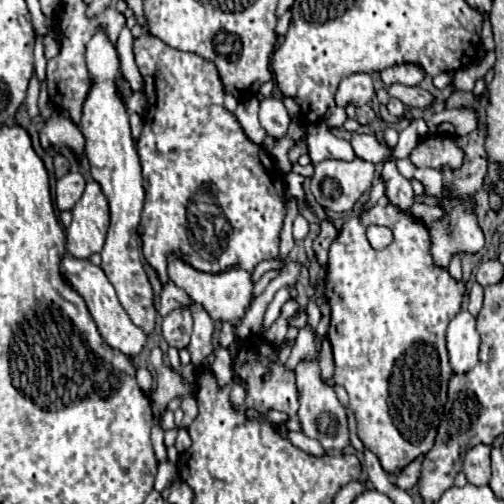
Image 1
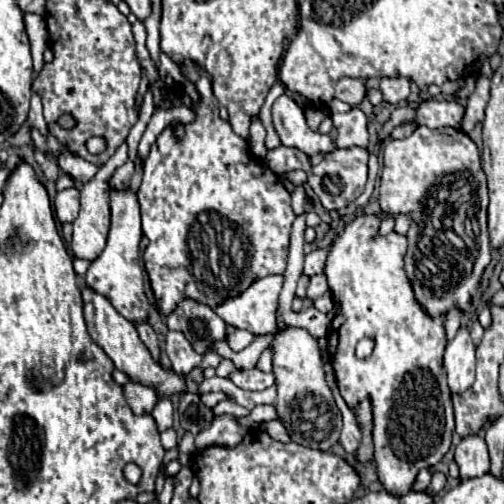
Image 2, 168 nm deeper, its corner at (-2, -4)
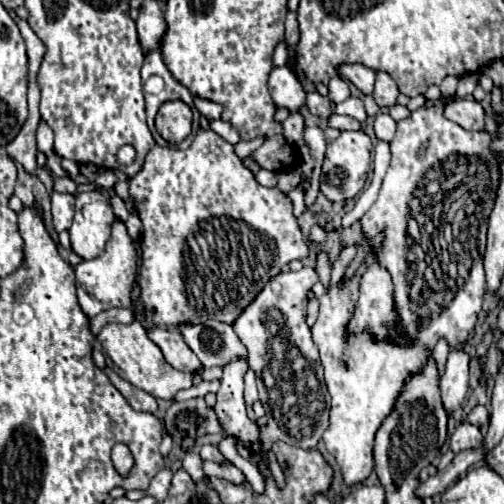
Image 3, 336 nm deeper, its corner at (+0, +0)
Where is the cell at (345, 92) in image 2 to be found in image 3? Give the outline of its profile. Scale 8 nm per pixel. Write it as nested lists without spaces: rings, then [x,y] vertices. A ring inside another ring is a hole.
[[[336,75],[336,77],[332,77],[330,79],[330,83],[328,83],[328,97],[330,97],[330,101],[332,103],[342,103],[344,99],[348,99],[350,97],[350,89],[348,89],[348,83],[340,77],[340,75]]]

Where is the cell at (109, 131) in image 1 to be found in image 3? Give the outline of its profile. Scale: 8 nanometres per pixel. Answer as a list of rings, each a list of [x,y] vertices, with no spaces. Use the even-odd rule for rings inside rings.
[[[114,221],[112,237],[106,245],[106,251],[90,261],[82,261],[76,265],[76,289],[78,289],[78,301],[82,311],[88,317],[96,317],[100,311],[112,309],[112,307],[132,307],[130,301],[130,289],[136,279],[136,251],[132,245],[132,239],[126,231],[126,225],[122,221]]]

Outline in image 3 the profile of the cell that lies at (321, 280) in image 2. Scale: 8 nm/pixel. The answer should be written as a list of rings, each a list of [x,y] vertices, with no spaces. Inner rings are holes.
[[[446,77],[440,83],[442,103],[438,107],[436,105],[420,107],[412,111],[410,117],[398,121],[398,131],[394,139],[390,141],[392,161],[384,175],[380,195],[376,203],[360,219],[362,237],[366,241],[378,235],[384,235],[380,249],[370,249],[362,265],[356,269],[356,273],[350,279],[346,279],[344,285],[338,283],[332,289],[324,289],[322,283],[316,283],[312,287],[320,305],[318,319],[312,327],[312,339],[320,349],[324,381],[332,397],[330,425],[324,431],[322,441],[328,453],[334,455],[336,463],[340,465],[344,485],[348,487],[362,483],[372,473],[374,435],[384,423],[384,417],[392,413],[392,405],[396,405],[396,397],[400,395],[404,381],[408,381],[408,377],[424,369],[438,339],[446,339],[452,349],[468,341],[478,321],[478,311],[482,309],[482,299],[486,293],[482,257],[484,257],[484,247],[486,247],[488,217],[492,213],[492,207],[496,201],[496,189],[500,185],[500,159],[490,149],[492,135],[488,131],[472,133],[444,117],[444,105],[454,101],[456,85],[458,85],[456,77]],[[372,261],[384,265],[384,269],[388,269],[392,277],[394,305],[400,317],[398,329],[404,333],[406,343],[380,341],[372,337],[372,333],[368,331],[346,333],[348,321],[352,319],[352,309],[356,307],[360,277],[364,275],[364,269],[372,265]]]

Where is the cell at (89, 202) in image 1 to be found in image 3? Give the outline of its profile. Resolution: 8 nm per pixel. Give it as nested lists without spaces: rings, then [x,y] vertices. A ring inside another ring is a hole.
[[[84,191],[76,197],[76,215],[70,227],[74,253],[82,259],[94,259],[104,253],[110,239],[114,213],[110,199],[100,191]]]

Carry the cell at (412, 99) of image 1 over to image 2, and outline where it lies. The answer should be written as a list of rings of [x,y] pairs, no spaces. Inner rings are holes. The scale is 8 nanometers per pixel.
[[[418,99],[416,123],[426,125],[430,129],[442,127],[458,127],[464,115],[464,107],[454,99]]]

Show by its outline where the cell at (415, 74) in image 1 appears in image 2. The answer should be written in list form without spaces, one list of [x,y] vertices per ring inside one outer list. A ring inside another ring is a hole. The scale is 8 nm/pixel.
[[[396,77],[396,79],[380,79],[380,91],[384,95],[384,101],[390,105],[398,105],[408,99],[410,95],[410,79],[408,77]]]

